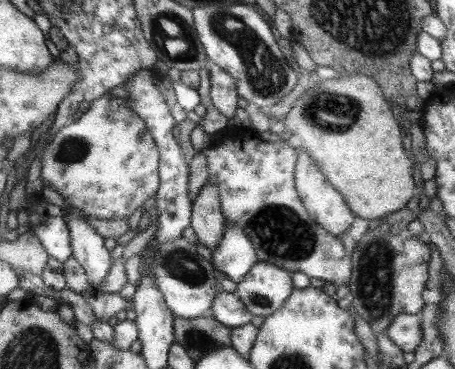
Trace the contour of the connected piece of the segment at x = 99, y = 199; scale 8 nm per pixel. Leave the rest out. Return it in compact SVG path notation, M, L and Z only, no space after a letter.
M105 94L87 104L76 120L58 130L38 155L42 182L86 217L128 218L158 190L158 149L153 133L127 99Z

